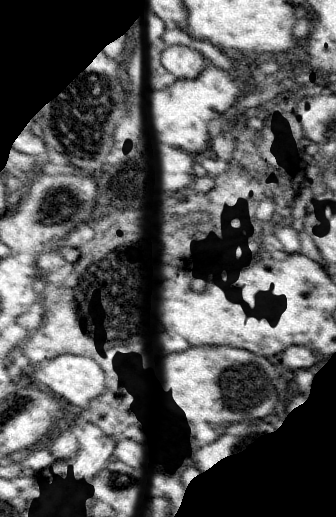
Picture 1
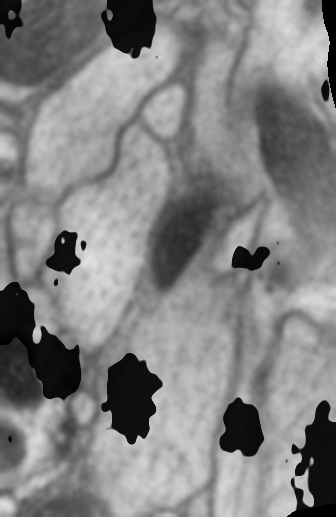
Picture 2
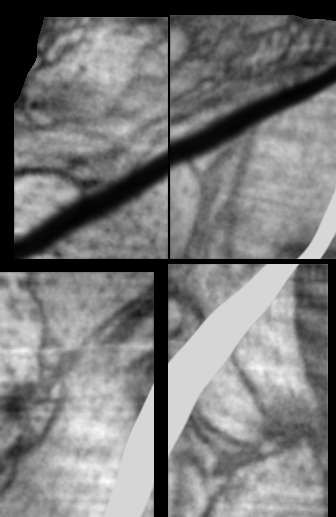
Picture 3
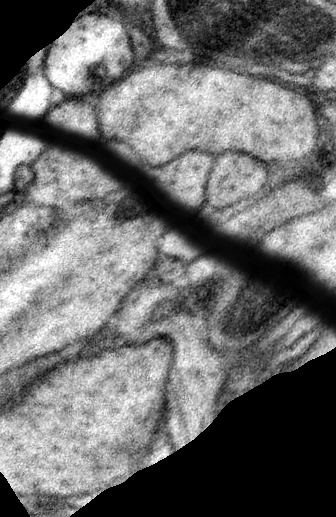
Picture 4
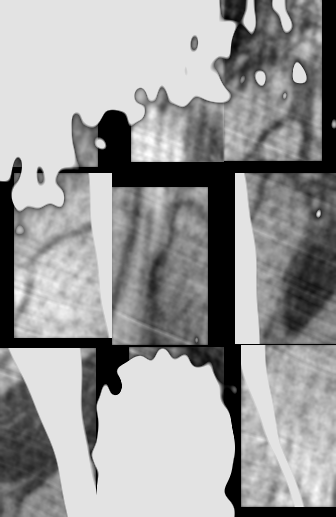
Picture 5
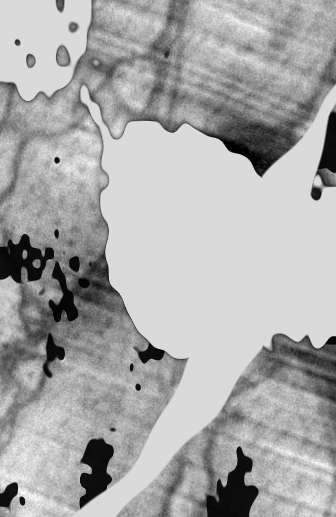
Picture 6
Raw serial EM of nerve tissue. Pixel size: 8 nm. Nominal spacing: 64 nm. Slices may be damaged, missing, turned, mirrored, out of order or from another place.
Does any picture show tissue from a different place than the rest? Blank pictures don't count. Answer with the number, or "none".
1

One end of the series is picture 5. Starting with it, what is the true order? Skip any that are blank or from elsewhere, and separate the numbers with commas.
5, 2, 4, 6, 3

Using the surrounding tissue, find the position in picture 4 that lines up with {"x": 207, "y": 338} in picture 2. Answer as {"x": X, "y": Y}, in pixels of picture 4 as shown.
{"x": 101, "y": 286}

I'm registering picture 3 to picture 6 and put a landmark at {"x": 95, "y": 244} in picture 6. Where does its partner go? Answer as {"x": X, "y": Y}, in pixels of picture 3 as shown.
{"x": 123, "y": 294}

